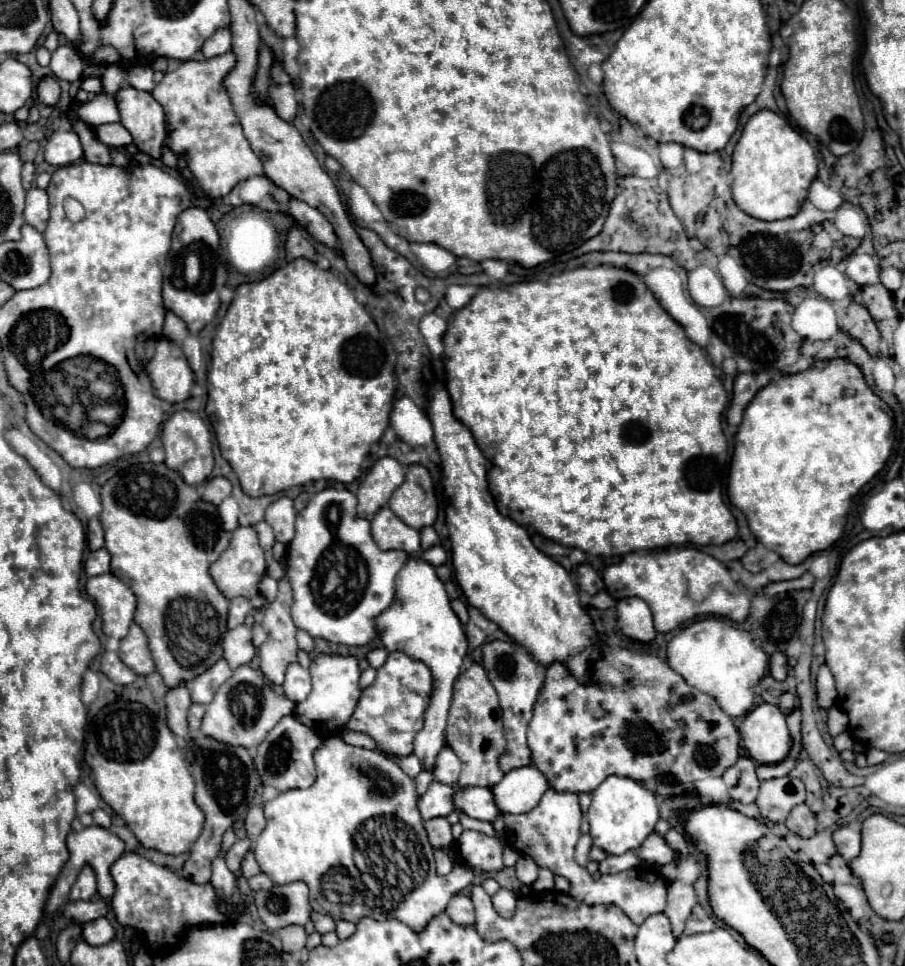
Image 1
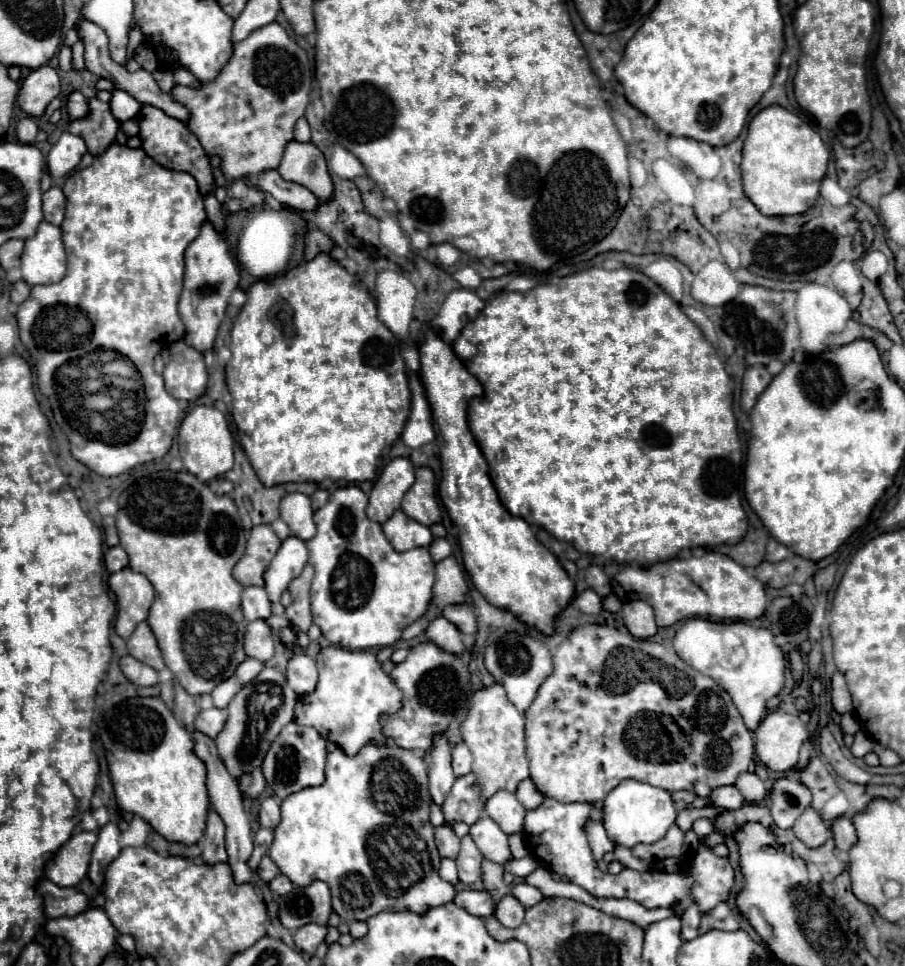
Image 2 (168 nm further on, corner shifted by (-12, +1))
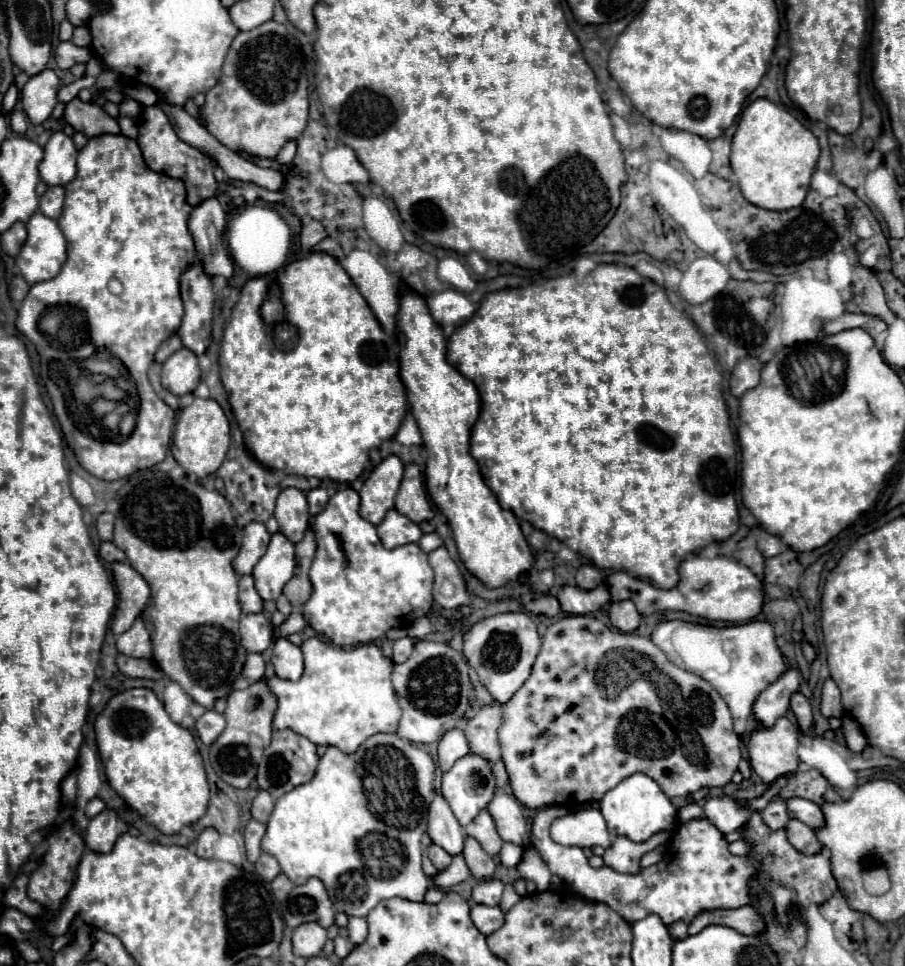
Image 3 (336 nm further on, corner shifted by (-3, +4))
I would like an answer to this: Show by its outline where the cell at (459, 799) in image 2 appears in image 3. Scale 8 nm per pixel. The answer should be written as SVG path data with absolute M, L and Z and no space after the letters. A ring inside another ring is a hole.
M468 753L466 757L460 757L454 763L454 767L442 775L442 797L450 805L452 813L456 815L456 819L462 827L466 827L482 809L488 807L494 793L496 793L494 773L492 773L488 761L484 757L474 755L474 753Z

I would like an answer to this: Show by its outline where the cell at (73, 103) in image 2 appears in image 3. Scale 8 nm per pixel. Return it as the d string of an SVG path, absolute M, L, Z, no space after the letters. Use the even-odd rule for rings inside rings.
M78 97L66 105L64 121L86 137L96 137L102 133L120 133L118 121L112 119L102 107L94 103L82 103Z

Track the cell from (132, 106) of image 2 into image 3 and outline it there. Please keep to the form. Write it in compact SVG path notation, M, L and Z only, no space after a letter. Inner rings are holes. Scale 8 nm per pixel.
M126 99L126 101L120 103L120 115L124 115L124 117L136 119L140 115L140 111L142 111L142 107L134 99Z

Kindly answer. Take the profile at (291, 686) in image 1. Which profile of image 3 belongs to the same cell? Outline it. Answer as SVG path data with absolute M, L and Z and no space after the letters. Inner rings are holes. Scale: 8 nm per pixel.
M284 637L276 639L274 653L272 653L272 663L276 667L276 675L282 677L282 679L298 681L302 671L304 671L304 661L302 661L300 647L290 643Z

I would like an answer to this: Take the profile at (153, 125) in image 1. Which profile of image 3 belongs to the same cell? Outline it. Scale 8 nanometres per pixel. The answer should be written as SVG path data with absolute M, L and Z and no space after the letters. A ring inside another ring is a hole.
M154 105L154 107L146 107L142 113L142 121L140 121L140 135L138 135L138 143L144 155L144 161L150 169L158 171L158 173L166 173L170 177L178 177L184 181L186 187L186 201L192 207L202 205L202 201L216 197L218 193L218 183L214 179L214 163L210 157L206 157L202 151L186 145L184 141L178 139L178 135L174 133L166 113Z

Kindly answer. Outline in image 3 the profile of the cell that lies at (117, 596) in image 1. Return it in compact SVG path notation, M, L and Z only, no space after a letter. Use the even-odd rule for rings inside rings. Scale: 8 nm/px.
M112 563L112 571L118 589L118 605L112 619L112 633L120 635L130 629L134 619L138 619L144 611L150 599L150 587L144 577L128 563Z

